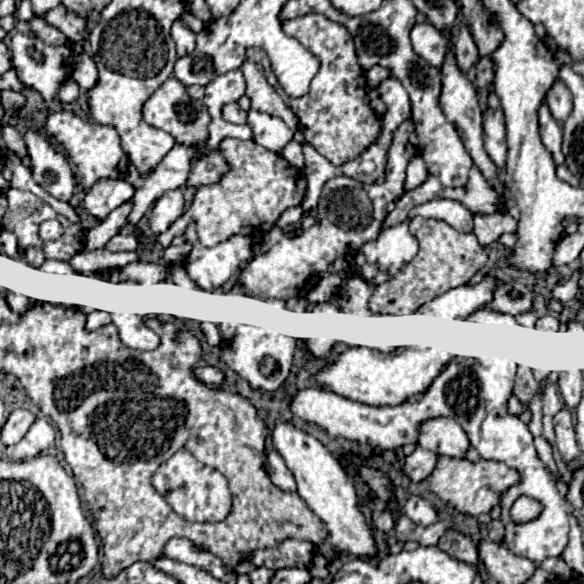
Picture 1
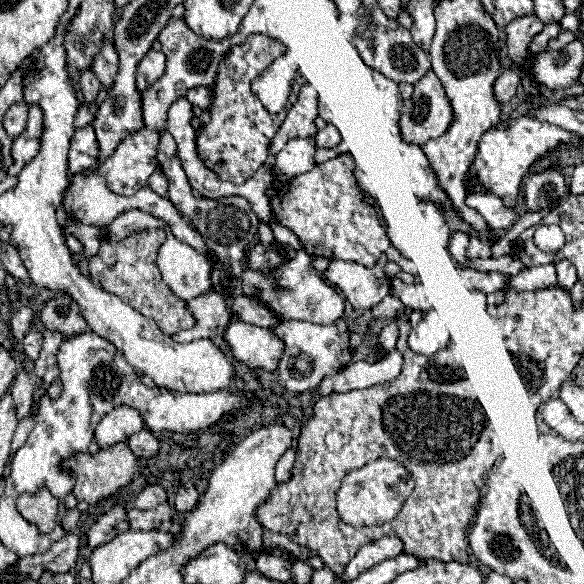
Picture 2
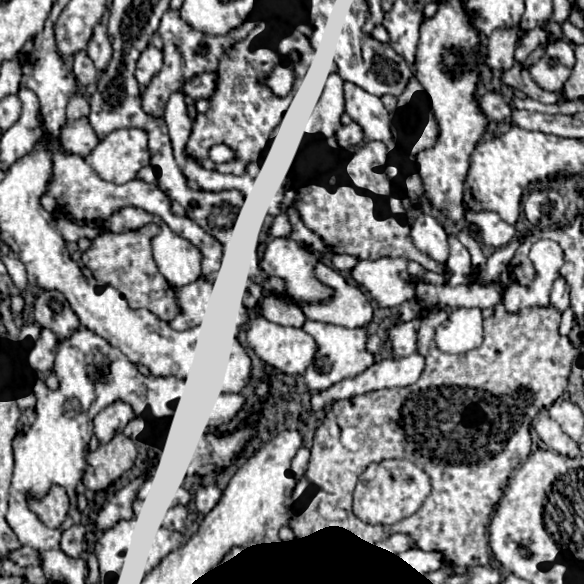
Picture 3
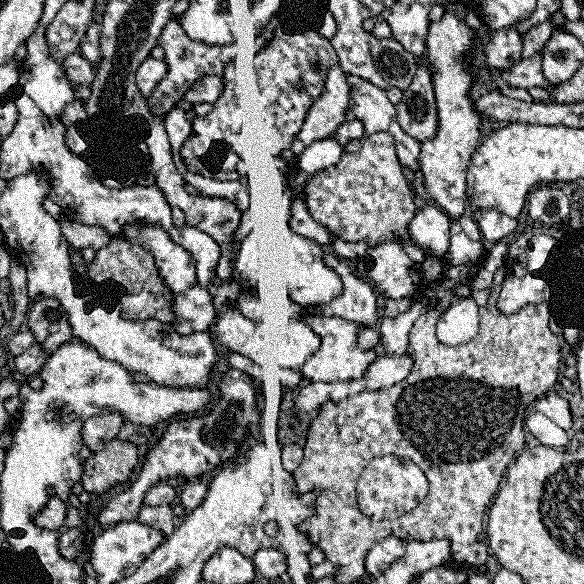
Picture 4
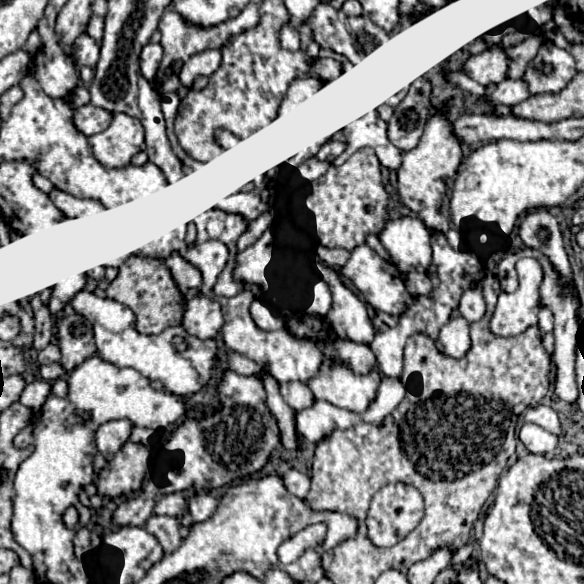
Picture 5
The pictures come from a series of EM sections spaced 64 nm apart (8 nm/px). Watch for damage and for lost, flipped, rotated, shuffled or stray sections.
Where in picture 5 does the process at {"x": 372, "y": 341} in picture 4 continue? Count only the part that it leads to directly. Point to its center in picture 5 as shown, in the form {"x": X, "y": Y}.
{"x": 362, "y": 359}

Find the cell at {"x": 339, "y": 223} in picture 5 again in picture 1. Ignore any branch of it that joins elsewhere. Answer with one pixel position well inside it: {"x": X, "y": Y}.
{"x": 262, "y": 183}

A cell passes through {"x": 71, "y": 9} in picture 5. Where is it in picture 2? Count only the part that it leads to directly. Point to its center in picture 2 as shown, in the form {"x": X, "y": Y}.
{"x": 85, "y": 36}

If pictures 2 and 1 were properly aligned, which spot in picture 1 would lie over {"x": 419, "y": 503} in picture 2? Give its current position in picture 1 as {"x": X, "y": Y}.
{"x": 152, "y": 505}

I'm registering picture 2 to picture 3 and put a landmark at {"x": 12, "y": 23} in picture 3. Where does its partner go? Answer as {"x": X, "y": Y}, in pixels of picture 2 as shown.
{"x": 15, "y": 31}

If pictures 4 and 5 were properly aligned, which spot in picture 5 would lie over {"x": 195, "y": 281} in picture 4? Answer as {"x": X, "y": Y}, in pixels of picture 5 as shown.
{"x": 210, "y": 290}

